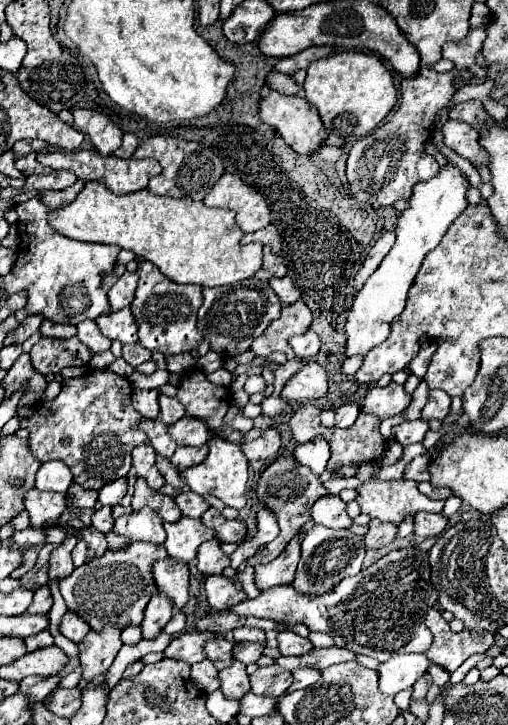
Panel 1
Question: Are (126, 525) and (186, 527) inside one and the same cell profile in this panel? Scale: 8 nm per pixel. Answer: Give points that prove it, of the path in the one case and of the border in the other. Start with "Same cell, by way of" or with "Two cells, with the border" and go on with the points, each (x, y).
Two cells, with the border (163, 545), (163, 542), (165, 542), (166, 540), (166, 532), (163, 528), (164, 522)

